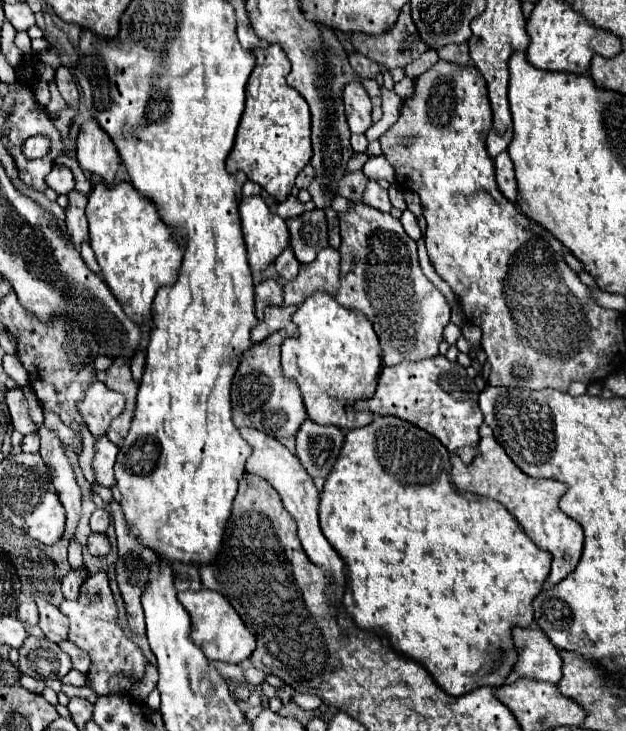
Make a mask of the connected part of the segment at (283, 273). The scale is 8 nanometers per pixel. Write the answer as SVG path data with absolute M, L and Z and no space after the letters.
M286 248L286 250L276 258L274 266L276 266L276 272L280 274L280 278L284 278L284 280L296 278L296 274L298 274L298 270L300 270L300 264L298 264L298 260L294 258L294 254L292 254L290 248Z

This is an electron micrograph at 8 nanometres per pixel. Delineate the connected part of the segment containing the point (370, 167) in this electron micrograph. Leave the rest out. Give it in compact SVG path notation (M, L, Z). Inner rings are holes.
M384 156L368 160L368 162L364 164L362 172L364 172L364 174L370 178L370 180L384 179L387 180L391 185L396 182L394 168L388 164L388 160L386 160Z

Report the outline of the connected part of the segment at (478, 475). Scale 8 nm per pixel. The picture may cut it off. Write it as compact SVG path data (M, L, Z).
M494 438L480 440L480 454L472 460L472 464L464 464L456 454L452 454L452 482L458 490L486 496L498 500L508 508L508 512L518 520L520 528L536 542L540 548L552 554L552 570L546 580L546 588L556 586L562 578L566 578L578 564L582 556L582 526L566 516L558 502L566 492L566 486L558 480L550 478L530 478L518 470L518 466L510 460L504 448Z

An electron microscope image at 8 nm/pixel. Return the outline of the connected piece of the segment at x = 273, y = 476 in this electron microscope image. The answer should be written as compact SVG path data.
M242 428L240 430L242 438L252 446L252 454L246 462L246 472L256 474L260 478L264 478L268 484L272 484L272 488L280 494L284 508L290 512L290 516L296 520L298 524L298 538L304 546L304 552L308 554L308 558L316 564L326 568L332 578L334 578L334 586L330 588L330 598L336 604L342 604L342 592L344 592L344 562L342 558L336 554L336 550L326 542L326 536L320 530L318 524L318 504L320 504L320 494L312 482L312 478L308 476L308 472L304 470L304 466L300 466L300 460L286 448L282 446L276 438L266 436L264 432L256 430L256 428Z

